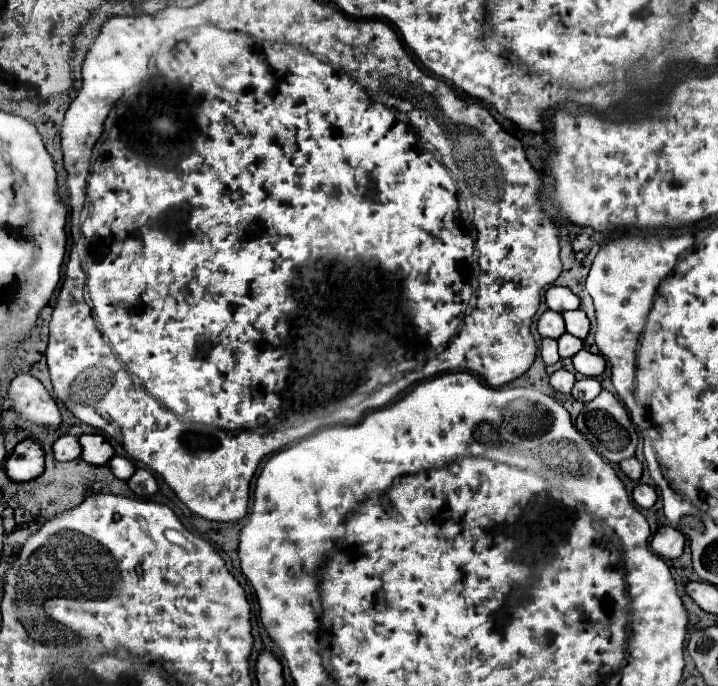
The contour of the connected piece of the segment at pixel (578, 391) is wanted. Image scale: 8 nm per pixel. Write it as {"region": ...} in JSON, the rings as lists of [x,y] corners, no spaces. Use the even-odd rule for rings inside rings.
{"region":[[[579,378],[573,386],[573,398],[581,400],[581,402],[591,402],[599,392],[601,392],[601,384],[597,378]]]}

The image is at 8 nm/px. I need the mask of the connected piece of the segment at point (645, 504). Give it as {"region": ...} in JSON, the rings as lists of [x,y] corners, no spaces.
{"region":[[[637,484],[633,490],[633,500],[639,508],[651,508],[657,500],[657,492],[649,484]]]}

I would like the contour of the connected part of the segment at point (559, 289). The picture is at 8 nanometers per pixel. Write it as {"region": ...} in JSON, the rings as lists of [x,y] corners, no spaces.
{"region":[[[551,286],[545,298],[547,298],[547,306],[555,312],[567,312],[579,308],[579,298],[569,288],[563,286]]]}

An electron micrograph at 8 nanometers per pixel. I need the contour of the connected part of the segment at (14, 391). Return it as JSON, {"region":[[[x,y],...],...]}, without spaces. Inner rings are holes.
{"region":[[[21,374],[11,382],[9,398],[13,402],[13,408],[27,420],[51,426],[61,424],[61,412],[57,402],[31,374]]]}

